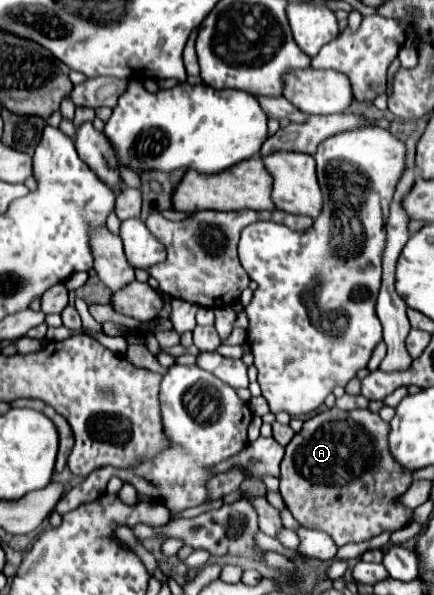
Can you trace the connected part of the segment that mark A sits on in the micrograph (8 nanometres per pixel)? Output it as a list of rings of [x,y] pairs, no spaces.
[[[329,408],[309,420],[305,420],[301,432],[285,446],[285,458],[281,462],[281,486],[279,492],[285,500],[285,506],[293,518],[313,530],[327,532],[337,546],[349,542],[365,542],[373,536],[379,536],[383,530],[399,530],[409,524],[413,510],[397,506],[395,500],[411,486],[411,472],[397,466],[387,448],[389,424],[369,410],[351,410],[343,412],[339,408]]]

